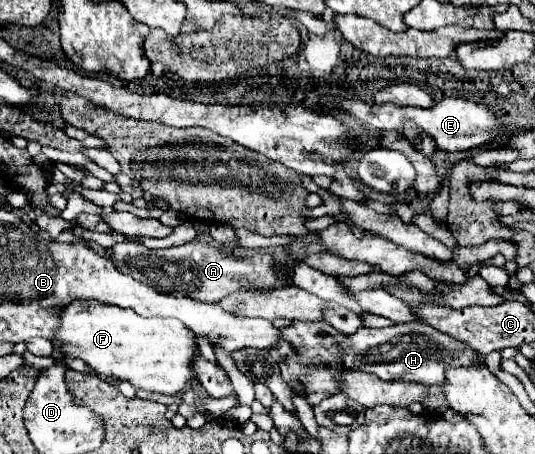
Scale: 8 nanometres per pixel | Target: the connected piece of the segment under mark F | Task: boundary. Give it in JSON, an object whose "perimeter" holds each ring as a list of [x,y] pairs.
{"perimeter":[[[76,301],[70,303],[60,311],[60,327],[52,337],[52,347],[62,353],[66,359],[82,359],[96,375],[106,379],[114,379],[118,383],[130,381],[136,389],[146,389],[150,393],[162,395],[176,395],[184,389],[188,381],[196,381],[194,373],[190,371],[190,361],[198,355],[196,341],[192,333],[176,319],[162,319],[162,317],[140,317],[132,309],[108,307],[104,303],[84,303]]]}

